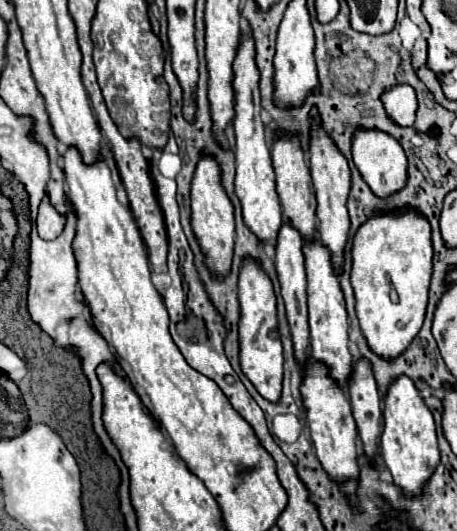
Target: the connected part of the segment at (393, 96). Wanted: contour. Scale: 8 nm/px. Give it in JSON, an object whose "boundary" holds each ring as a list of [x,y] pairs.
{"boundary":[[[409,84],[385,88],[381,94],[381,104],[393,124],[401,128],[413,126],[417,112],[417,94]]]}

